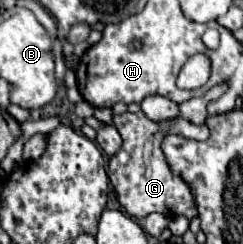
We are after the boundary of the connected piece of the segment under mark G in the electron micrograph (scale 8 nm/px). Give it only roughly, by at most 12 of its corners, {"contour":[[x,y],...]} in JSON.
{"contour":[[116,115],[120,151],[108,177],[138,221],[150,213],[198,215],[162,139],[204,141],[208,127],[182,117],[154,123]]}

